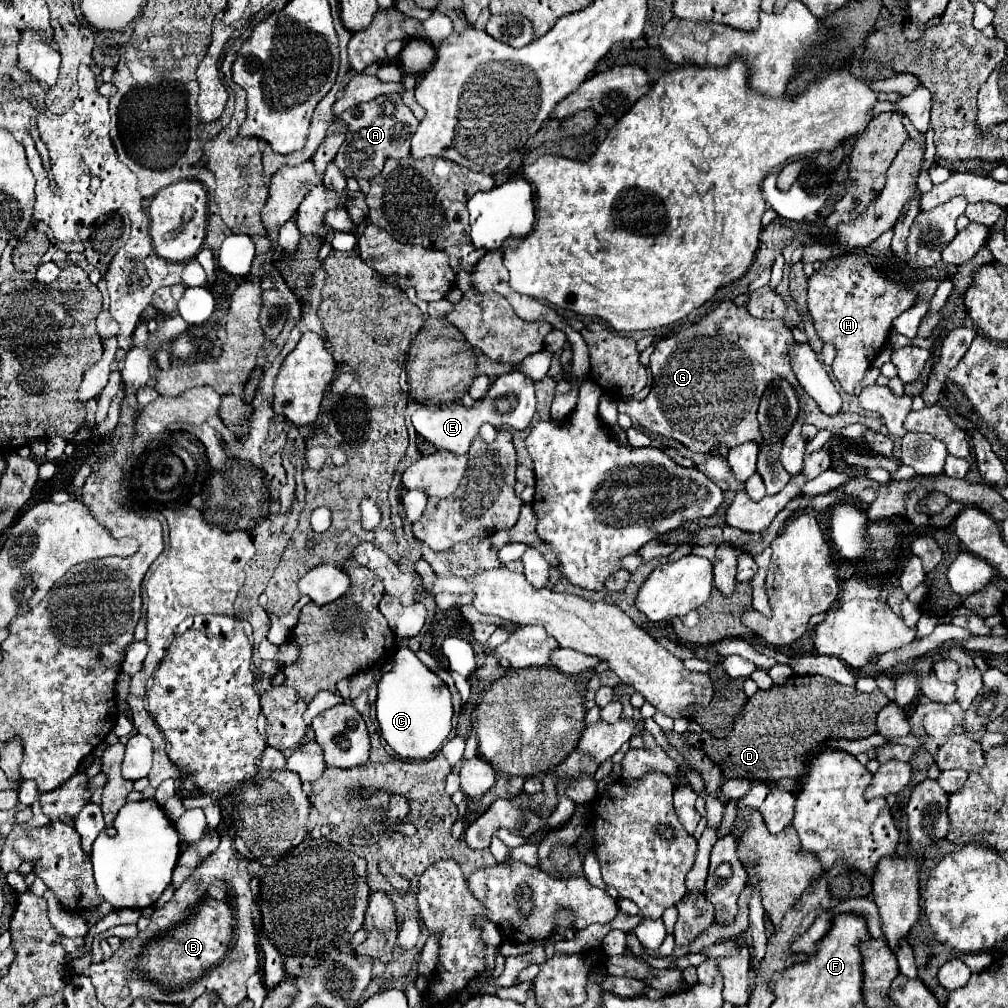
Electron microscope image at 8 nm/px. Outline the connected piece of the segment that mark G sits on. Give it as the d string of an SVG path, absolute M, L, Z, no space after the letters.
M725 300L699 322L655 344L649 364L653 372L653 388L649 396L643 402L619 400L619 412L631 416L631 420L639 424L645 432L673 438L683 446L691 448L693 452L713 452L719 446L733 448L747 440L761 442L757 408L763 390L775 378L789 380L793 388L799 386L789 366L789 344L793 344L793 336L783 320L753 318L745 306L735 306L733 302Z

